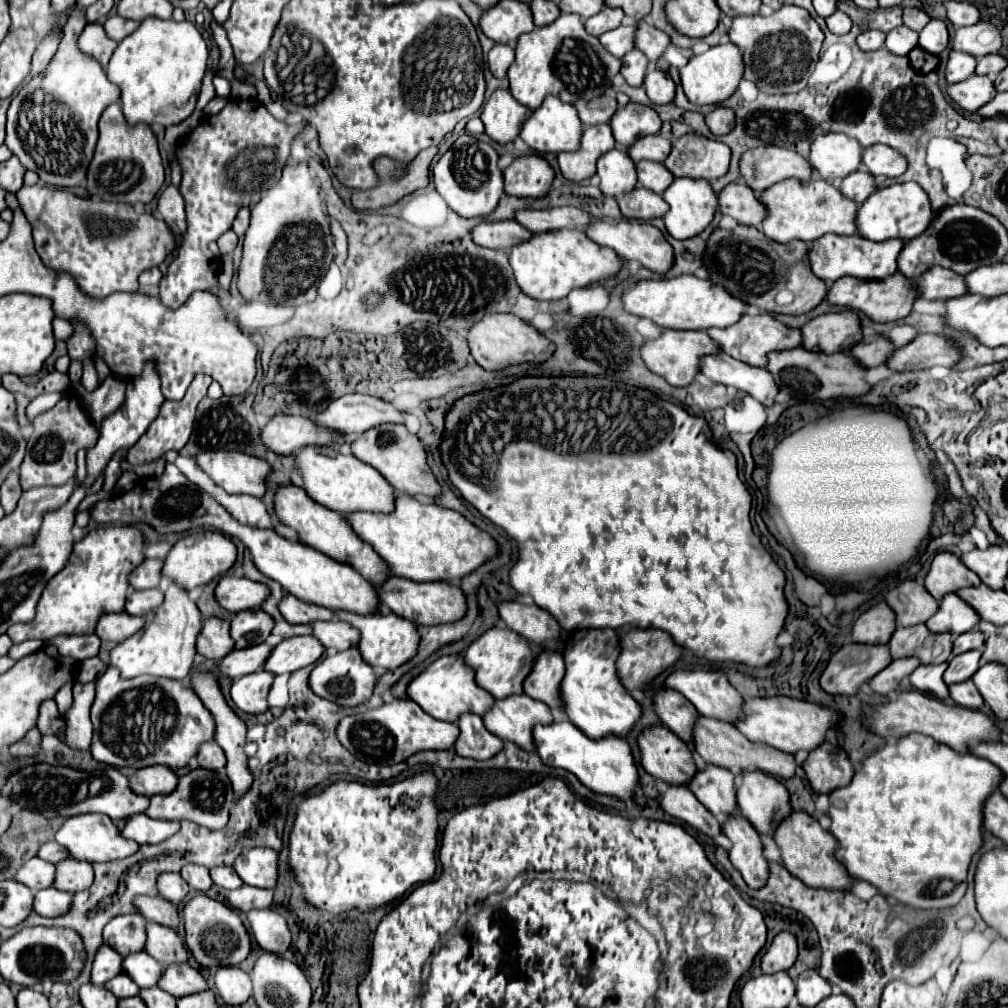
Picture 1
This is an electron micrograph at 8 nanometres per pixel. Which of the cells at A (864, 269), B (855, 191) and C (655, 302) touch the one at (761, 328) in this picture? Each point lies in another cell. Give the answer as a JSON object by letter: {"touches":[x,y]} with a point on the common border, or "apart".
{"A":"apart","B":"apart","C":{"touches":[724,326]}}

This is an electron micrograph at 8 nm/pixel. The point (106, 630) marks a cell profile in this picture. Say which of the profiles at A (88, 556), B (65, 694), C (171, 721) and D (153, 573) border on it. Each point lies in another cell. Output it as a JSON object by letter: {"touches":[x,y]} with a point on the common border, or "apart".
{"A":{"touches":[101,615]},"B":"apart","C":"apart","D":"apart"}

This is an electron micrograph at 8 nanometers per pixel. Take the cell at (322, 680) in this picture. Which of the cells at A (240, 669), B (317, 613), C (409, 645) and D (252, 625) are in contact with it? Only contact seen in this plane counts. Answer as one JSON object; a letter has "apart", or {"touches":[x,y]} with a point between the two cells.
{"A":"apart","B":"apart","C":{"touches":[364,660]},"D":"apart"}

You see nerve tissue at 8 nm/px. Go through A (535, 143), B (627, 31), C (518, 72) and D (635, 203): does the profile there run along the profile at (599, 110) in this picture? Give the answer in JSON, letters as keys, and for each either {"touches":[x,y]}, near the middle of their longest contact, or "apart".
{"A":{"touches":[577,114]},"B":"apart","C":{"touches":[591,99]},"D":"apart"}

